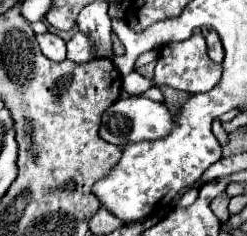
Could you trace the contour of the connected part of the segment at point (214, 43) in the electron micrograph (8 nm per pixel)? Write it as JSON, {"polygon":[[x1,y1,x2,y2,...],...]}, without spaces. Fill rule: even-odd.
{"polygon":[[211,30,207,36,207,54,213,62,223,62,223,46,221,46,221,40,217,36,215,30]]}

